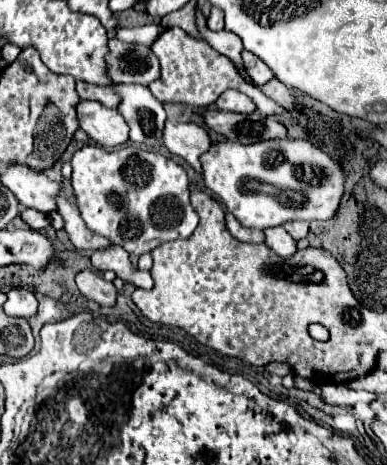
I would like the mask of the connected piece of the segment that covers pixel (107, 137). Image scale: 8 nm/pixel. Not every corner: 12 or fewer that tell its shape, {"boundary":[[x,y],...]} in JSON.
{"boundary":[[81,101],[81,129],[103,147],[129,141],[129,125],[115,109]]}

